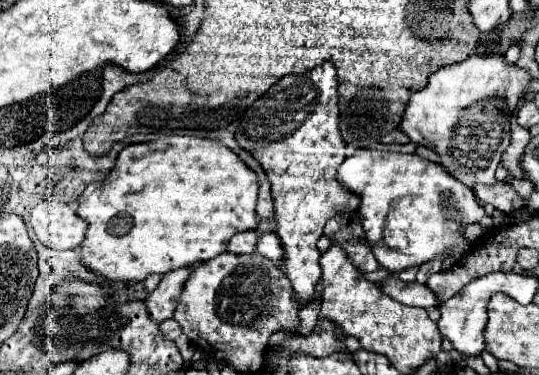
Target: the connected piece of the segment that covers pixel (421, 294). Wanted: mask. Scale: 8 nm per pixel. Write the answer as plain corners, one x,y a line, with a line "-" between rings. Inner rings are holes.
396,274
384,278
382,282
378,282
382,292
386,292
386,296
390,294
392,300
400,302
400,304
406,304
406,306
420,306
420,308
438,308
440,306
440,300
430,292
428,286
422,286
418,282
412,282
412,284
406,284
402,282

